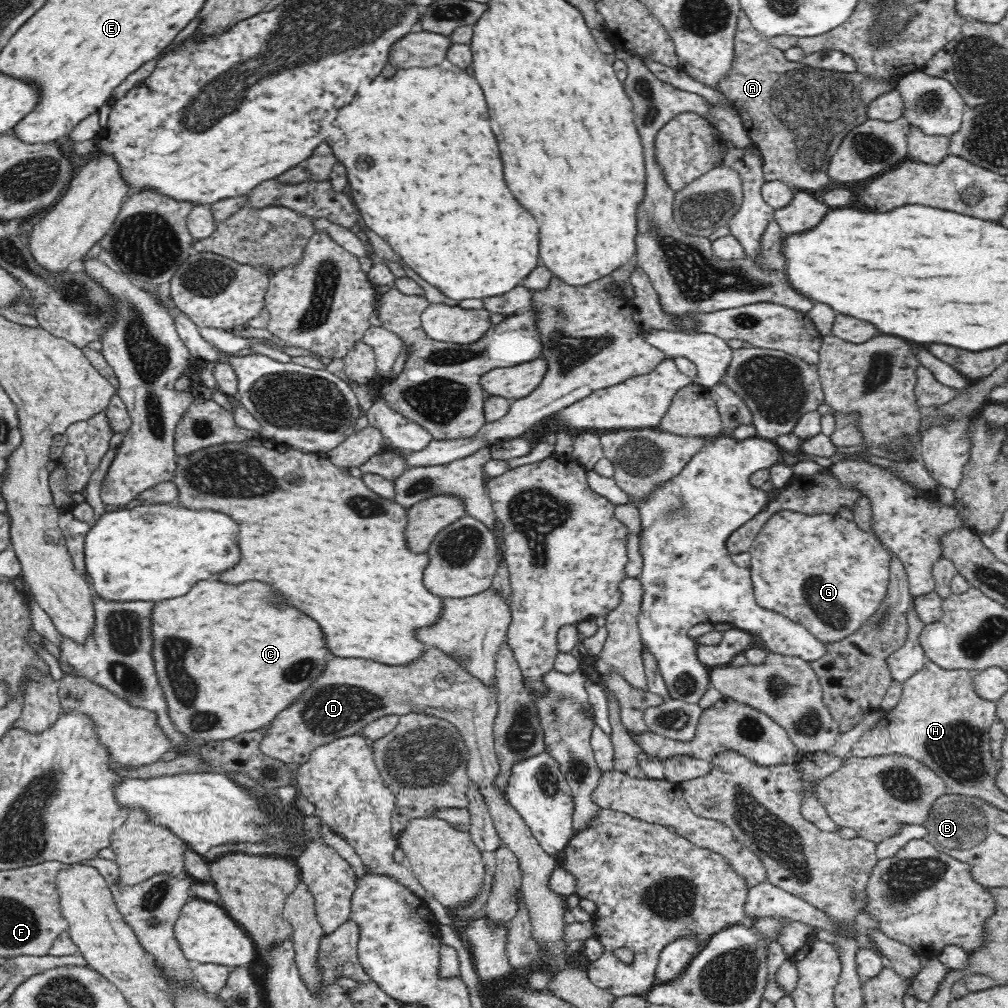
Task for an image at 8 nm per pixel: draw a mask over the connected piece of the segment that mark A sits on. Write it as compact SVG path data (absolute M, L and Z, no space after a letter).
M739 13L736 34L734 38L734 60L726 78L718 80L715 88L720 91L733 105L747 130L752 147L761 154L763 162L763 177L766 181L782 181L794 190L813 190L828 187L829 176L826 164L832 154L844 140L844 136L862 126L869 119L868 108L872 101L882 94L897 89L898 79L872 78L862 72L834 72L832 70L817 70L802 62L790 61L783 50L775 48L768 37L764 37L747 15Z

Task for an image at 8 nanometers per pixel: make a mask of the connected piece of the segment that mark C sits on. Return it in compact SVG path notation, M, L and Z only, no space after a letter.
M196 582L186 596L154 604L150 630L154 668L168 716L178 732L199 743L228 740L241 732L266 726L274 714L300 696L326 662L318 624L294 608L278 604L262 582Z

